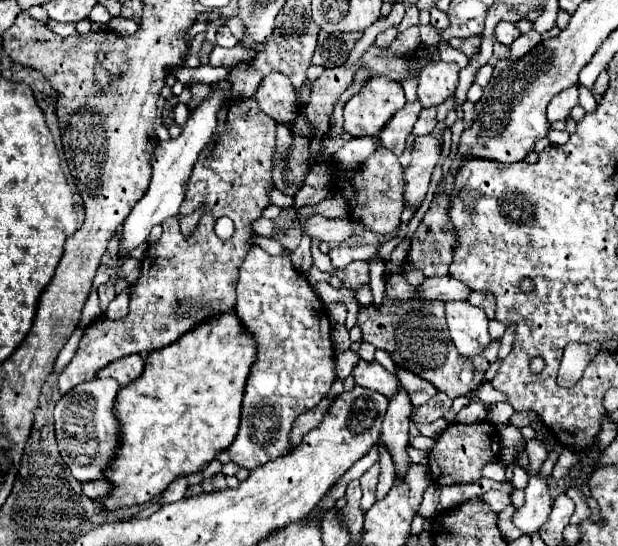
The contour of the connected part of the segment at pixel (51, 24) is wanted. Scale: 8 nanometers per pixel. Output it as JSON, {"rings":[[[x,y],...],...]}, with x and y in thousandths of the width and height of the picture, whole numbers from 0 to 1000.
{"rings":[[[78,37],[74,51],[91,59],[94,66],[117,66],[117,62],[123,62],[123,44],[91,44],[87,37]]]}

